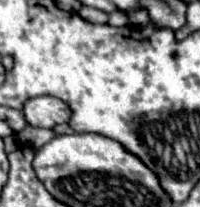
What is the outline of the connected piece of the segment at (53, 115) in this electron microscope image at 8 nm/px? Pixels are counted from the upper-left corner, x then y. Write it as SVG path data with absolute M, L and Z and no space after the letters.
M54 96L30 98L30 102L26 102L22 112L28 124L36 128L54 128L58 124L68 124L72 118L70 106Z

